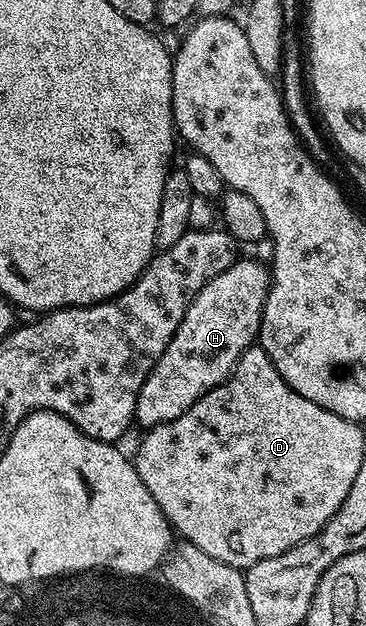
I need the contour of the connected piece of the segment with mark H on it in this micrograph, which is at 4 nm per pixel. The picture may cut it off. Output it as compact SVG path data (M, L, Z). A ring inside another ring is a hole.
M240 257L196 294L170 345L166 345L142 385L135 417L141 428L156 427L182 417L194 401L232 374L245 349L257 342L269 286L269 268Z

